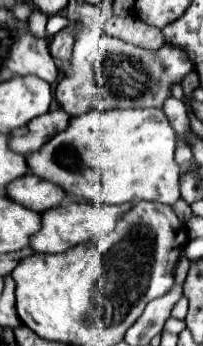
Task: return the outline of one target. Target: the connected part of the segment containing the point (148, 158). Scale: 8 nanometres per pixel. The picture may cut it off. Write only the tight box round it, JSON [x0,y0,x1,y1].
[27,110,181,204]

